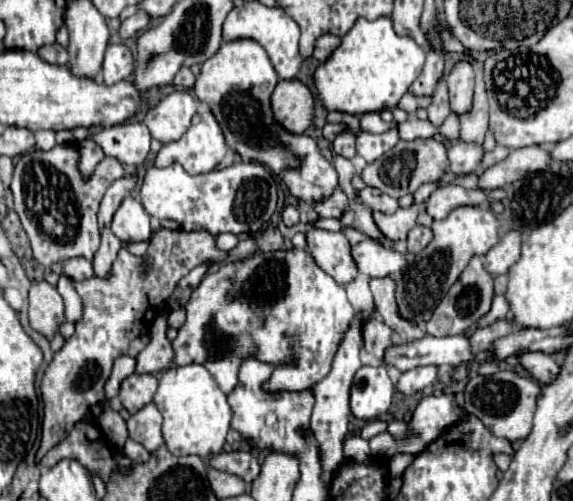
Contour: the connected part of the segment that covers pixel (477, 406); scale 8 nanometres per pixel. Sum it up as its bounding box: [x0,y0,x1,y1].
[464,370,542,440]

